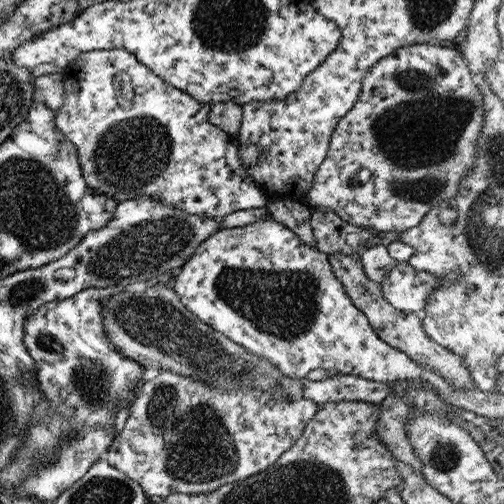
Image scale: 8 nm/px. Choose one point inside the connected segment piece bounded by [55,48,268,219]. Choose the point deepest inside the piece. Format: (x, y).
(135, 134)

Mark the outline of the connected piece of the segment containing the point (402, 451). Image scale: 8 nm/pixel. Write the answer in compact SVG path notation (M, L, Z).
M387 399L381 404L381 414L375 426L375 433L379 436L381 441L387 444L387 447L393 452L393 455L404 464L411 466L415 472L422 473L422 463L418 455L414 452L410 441L407 439L406 422L409 418L410 409L408 405L399 399Z

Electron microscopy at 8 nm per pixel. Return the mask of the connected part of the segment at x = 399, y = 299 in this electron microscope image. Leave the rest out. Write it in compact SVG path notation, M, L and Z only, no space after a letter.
M402 261L386 274L381 292L393 308L420 315L430 293L434 293L438 287L438 281L438 276L414 269L407 261Z

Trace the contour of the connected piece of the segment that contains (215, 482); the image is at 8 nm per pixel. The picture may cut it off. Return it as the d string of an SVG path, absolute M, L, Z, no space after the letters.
M170 370L160 371L152 380L143 381L133 401L104 459L112 468L138 481L148 497L209 493L262 472L294 446L308 421L314 418L321 407L304 397L287 400L254 388L239 386L234 392L211 388L201 380Z

